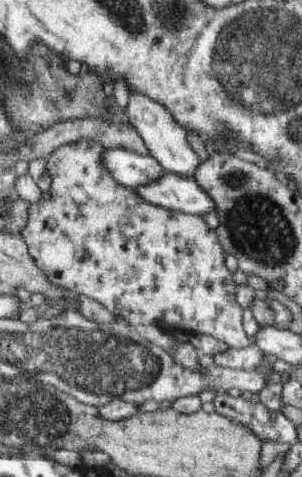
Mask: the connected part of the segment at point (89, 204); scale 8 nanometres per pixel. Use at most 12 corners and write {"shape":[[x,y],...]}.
{"shape":[[93,139],[46,158],[21,233],[129,327],[229,348],[237,285],[203,216],[150,205]]}

